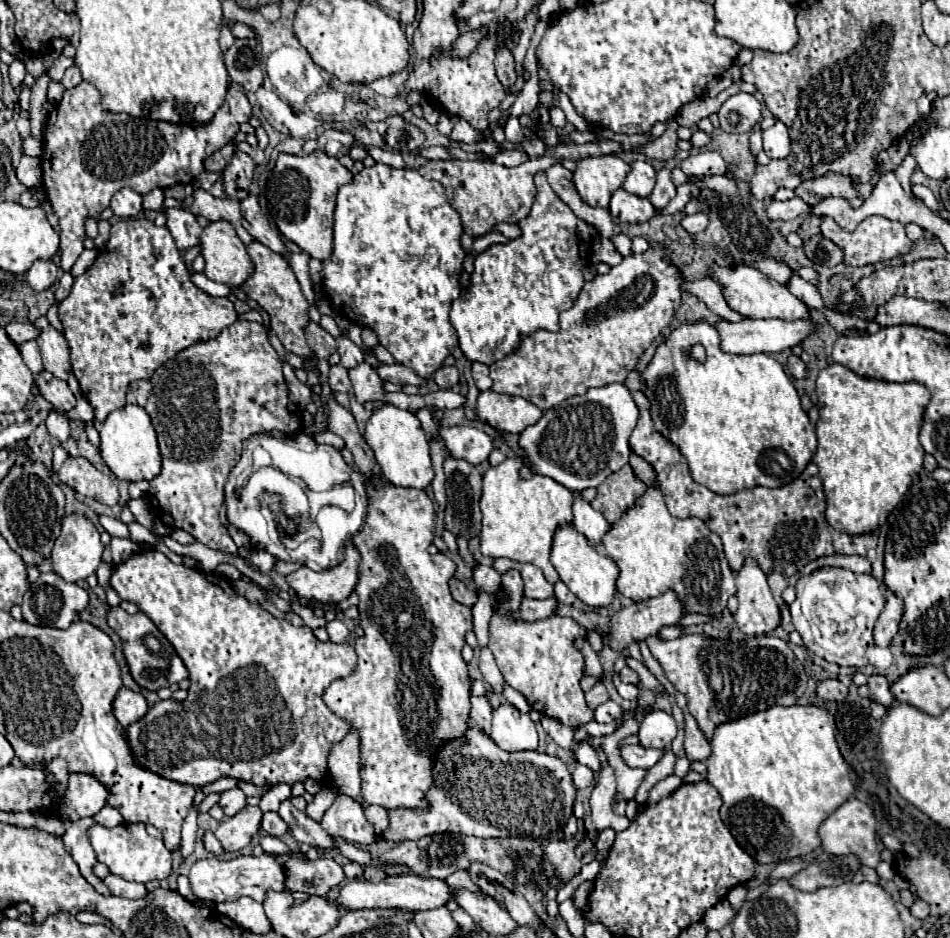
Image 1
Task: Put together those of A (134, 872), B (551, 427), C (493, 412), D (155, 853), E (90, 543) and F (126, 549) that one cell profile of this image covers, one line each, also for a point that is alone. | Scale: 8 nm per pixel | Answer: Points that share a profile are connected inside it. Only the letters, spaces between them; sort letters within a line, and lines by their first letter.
A D
B
C
E
F

